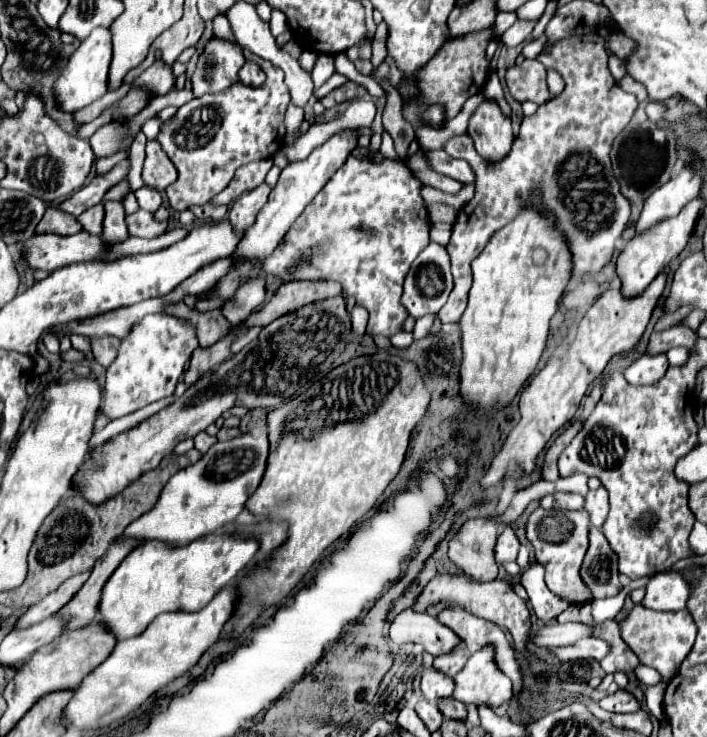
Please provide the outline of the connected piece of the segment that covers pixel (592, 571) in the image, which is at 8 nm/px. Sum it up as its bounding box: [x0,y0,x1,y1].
[580,528,622,600]

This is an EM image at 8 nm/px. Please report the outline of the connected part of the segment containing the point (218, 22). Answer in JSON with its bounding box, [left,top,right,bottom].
[214,16,236,42]

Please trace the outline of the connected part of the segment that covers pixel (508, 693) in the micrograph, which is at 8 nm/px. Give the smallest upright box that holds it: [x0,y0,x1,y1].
[452,646,512,710]

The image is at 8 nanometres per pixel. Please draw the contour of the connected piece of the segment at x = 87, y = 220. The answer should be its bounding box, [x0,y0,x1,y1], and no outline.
[80,206,104,234]

